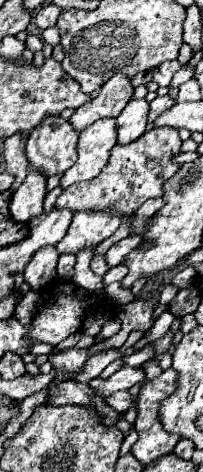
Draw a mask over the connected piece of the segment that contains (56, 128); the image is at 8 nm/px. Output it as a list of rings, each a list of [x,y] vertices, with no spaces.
[[[46,116],[30,134],[28,134],[28,144],[26,144],[26,156],[30,160],[32,168],[38,168],[46,176],[54,174],[64,174],[78,158],[76,154],[76,144],[78,144],[78,132],[72,128],[68,120],[62,116]]]

